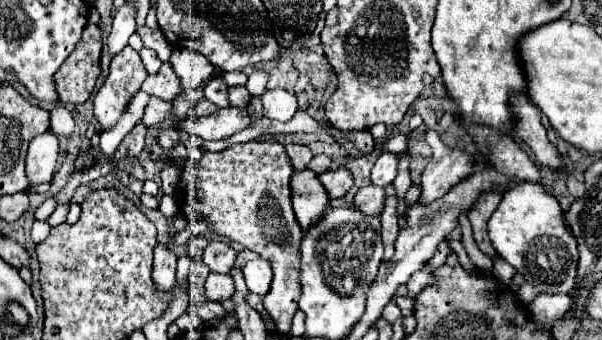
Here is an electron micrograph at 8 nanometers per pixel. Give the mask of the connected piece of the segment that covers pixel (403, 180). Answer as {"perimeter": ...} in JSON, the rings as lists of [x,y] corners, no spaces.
{"perimeter":[[[400,153],[398,175],[396,175],[396,181],[394,181],[394,187],[398,189],[398,199],[400,199],[400,203],[398,203],[398,215],[402,215],[404,209],[406,209],[404,197],[406,197],[406,191],[408,191],[410,183],[412,183],[412,179],[410,179],[410,159],[412,159],[410,153]]]}

